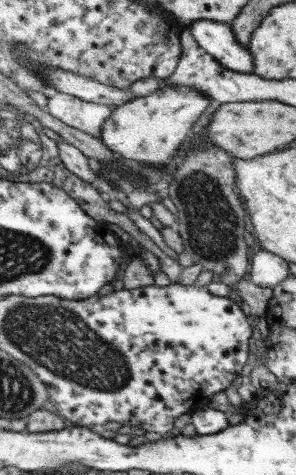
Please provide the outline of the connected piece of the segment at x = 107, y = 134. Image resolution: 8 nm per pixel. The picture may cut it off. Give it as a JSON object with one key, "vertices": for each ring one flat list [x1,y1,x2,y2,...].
{"vertices":[[162,84,152,94,114,108,102,125,101,141,124,159,163,166,177,155,179,146,190,136,191,128,212,102,205,94,187,86]]}

